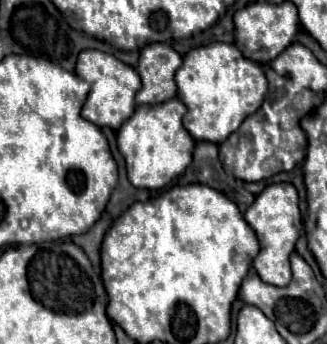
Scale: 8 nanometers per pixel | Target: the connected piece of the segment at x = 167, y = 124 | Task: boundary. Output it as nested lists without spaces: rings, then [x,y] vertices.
[[[170,99],[158,105],[138,105],[134,115],[118,129],[118,151],[124,155],[128,179],[138,189],[162,189],[174,177],[180,177],[192,161],[196,141],[182,125],[186,105]]]

